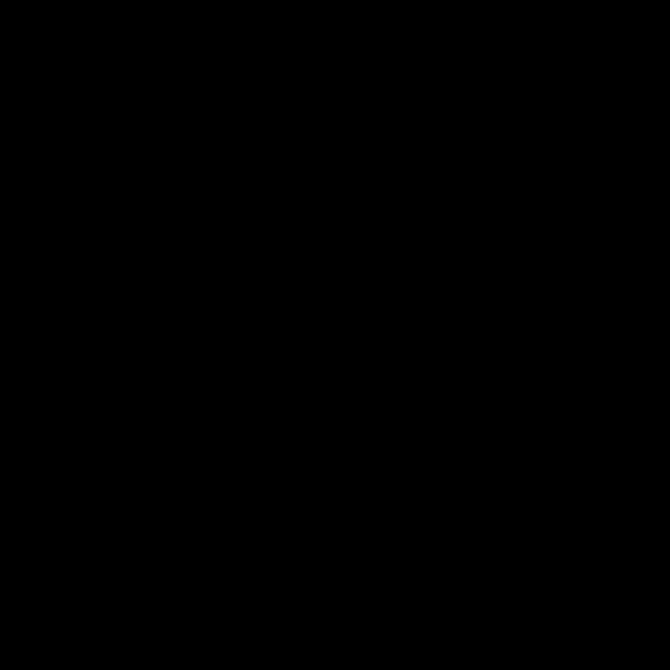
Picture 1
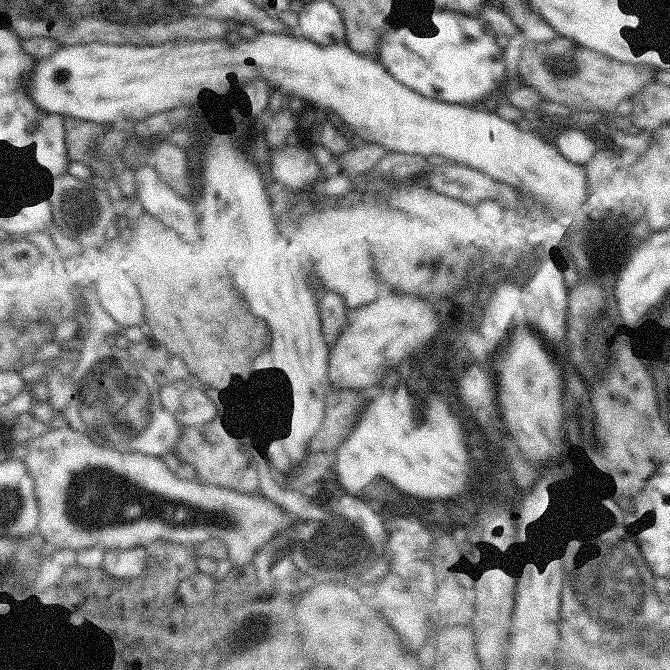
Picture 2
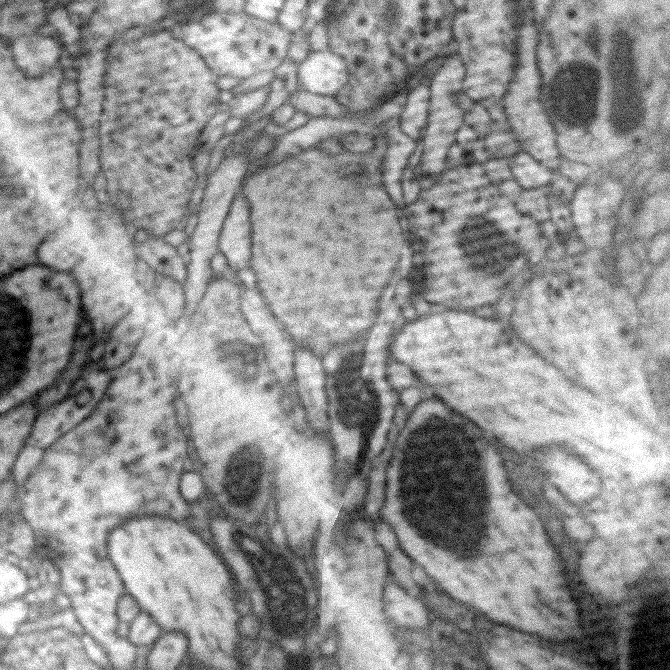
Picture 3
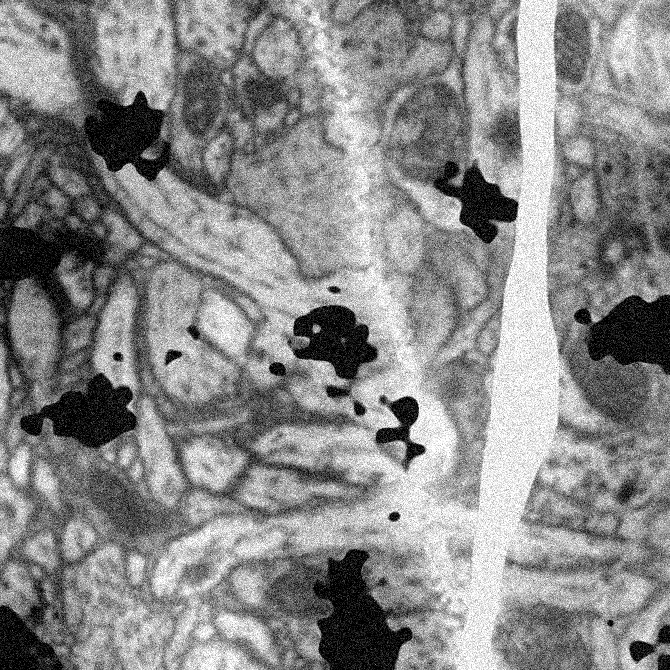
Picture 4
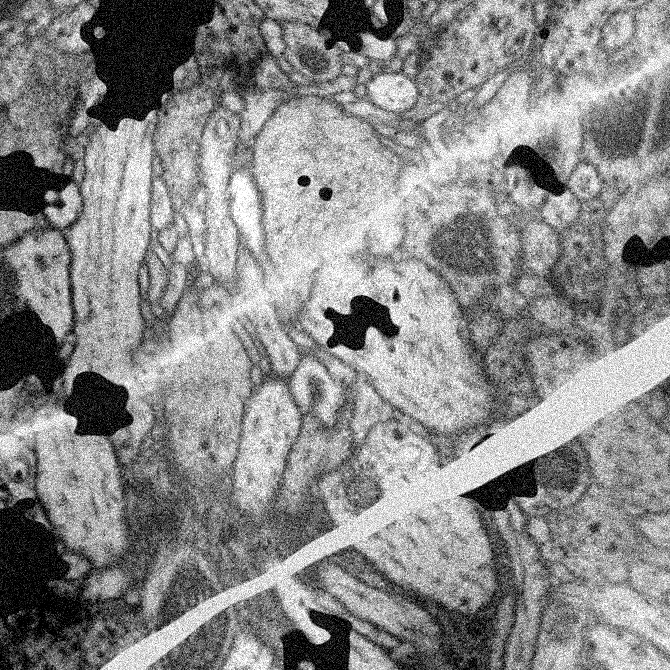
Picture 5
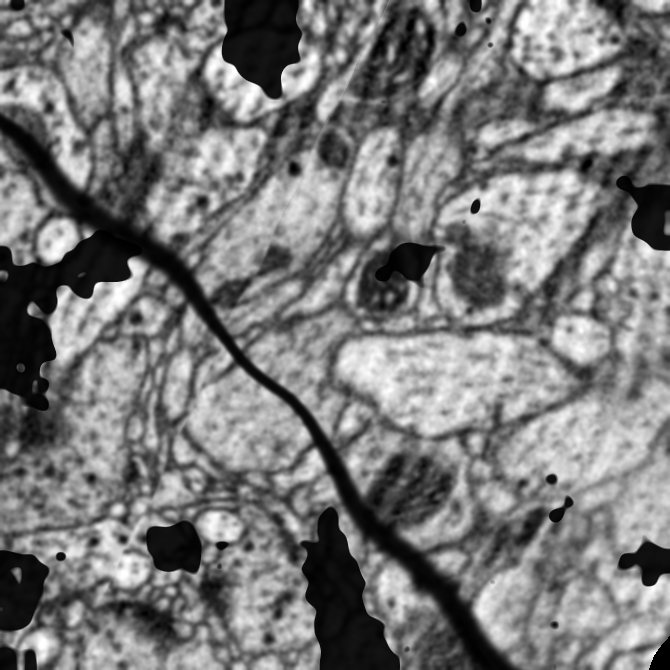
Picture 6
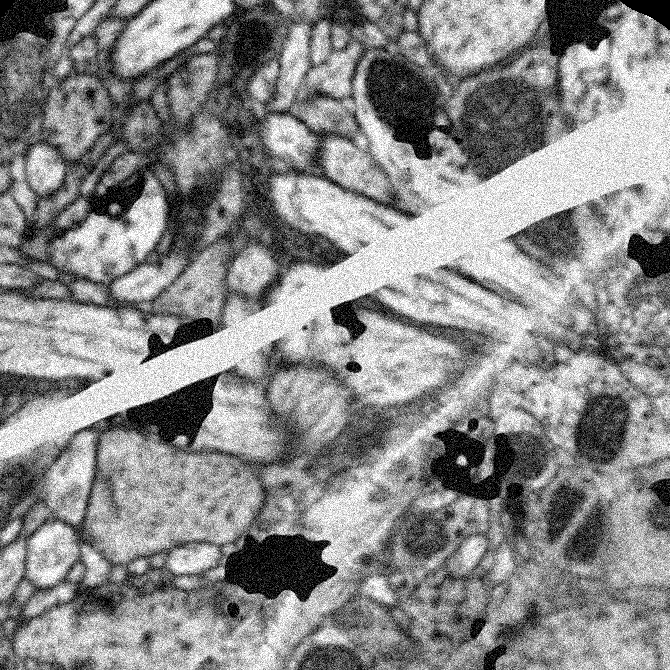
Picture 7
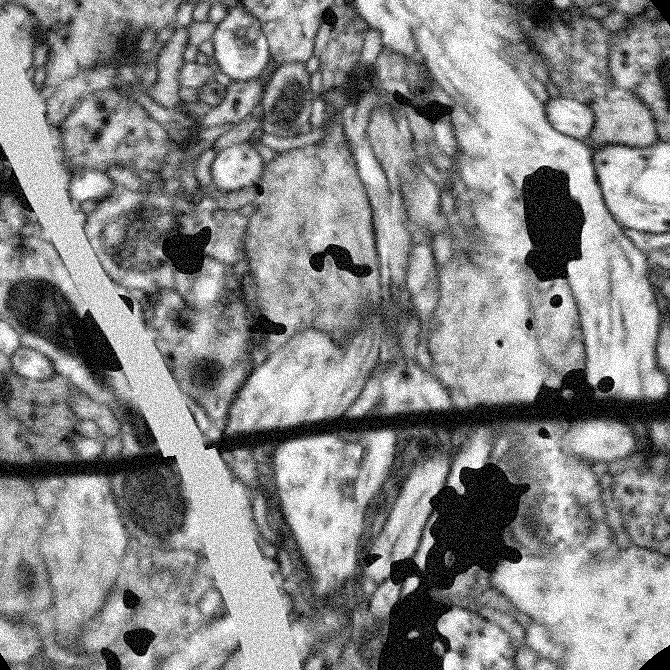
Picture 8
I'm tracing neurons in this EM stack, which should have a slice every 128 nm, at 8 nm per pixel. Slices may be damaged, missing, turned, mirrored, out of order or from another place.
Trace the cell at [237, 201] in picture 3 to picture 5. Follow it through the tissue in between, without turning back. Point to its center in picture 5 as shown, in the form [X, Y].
[250, 280]

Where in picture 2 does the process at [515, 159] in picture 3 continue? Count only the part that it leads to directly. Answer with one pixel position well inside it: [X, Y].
[131, 560]

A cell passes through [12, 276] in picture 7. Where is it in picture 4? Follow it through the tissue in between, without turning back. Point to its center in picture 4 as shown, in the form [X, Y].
[74, 186]

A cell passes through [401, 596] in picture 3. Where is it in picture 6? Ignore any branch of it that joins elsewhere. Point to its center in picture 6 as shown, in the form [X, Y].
[493, 133]

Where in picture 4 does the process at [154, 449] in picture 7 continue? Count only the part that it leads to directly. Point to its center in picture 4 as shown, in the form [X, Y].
[317, 201]

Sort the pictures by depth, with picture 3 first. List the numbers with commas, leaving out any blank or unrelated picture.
3, 6, 5, 8, 2, 4, 7

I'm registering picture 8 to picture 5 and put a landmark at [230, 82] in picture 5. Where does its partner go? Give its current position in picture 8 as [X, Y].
[361, 108]

